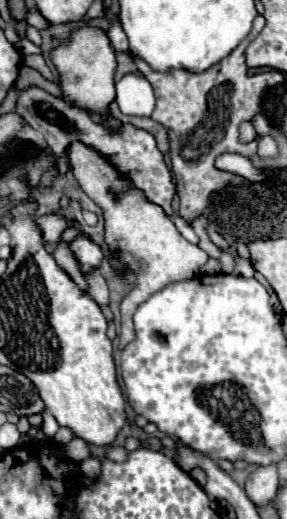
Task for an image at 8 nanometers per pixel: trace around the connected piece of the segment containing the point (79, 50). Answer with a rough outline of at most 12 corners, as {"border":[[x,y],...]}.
{"border":[[84,24],[50,52],[62,100],[110,116],[110,38]]}

